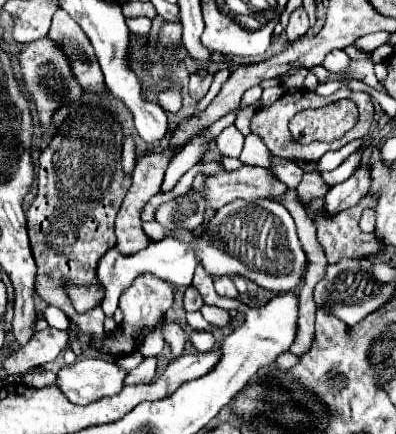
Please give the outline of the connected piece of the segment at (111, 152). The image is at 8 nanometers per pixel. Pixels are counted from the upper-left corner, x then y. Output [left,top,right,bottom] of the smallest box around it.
[26,108,132,348]

